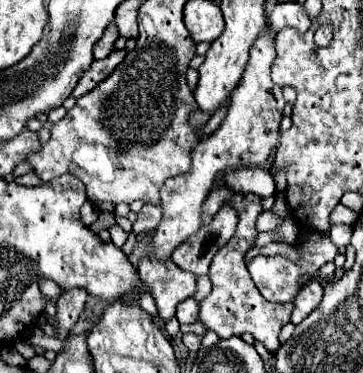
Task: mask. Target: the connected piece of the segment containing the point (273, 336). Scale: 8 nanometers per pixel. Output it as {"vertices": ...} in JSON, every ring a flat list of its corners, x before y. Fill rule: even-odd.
{"vertices":[[225,185,213,189,207,197,207,201,203,203,201,209,201,217,203,223,209,223,213,219,213,215,219,213,219,209,229,203,233,209,237,209,237,231,231,237,231,241,217,251,217,255,211,261,211,269,209,269,209,279,213,281,213,289,211,293,201,301,201,311,199,311,199,319,203,321,203,325,211,331,215,331,219,337,227,339,233,335,243,335,243,333,251,333,255,339,259,339,271,353,279,349,279,331,285,323,289,323,291,311,293,311,293,303,281,305,281,303,271,303,267,301,259,289,255,287,249,271,245,269,245,253,247,249,251,249,253,239,257,235,255,231,255,219,261,213,261,199,253,197,253,195,237,195,231,189,227,189],[229,289,235,289,233,293,229,293]]}

